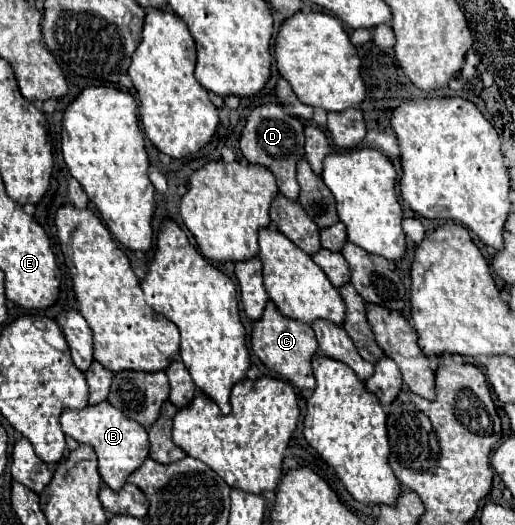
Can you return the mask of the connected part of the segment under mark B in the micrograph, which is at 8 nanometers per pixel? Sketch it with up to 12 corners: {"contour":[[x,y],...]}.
{"contour":[[107,401],[65,409],[65,435],[93,445],[115,491],[149,455],[145,427]]}

